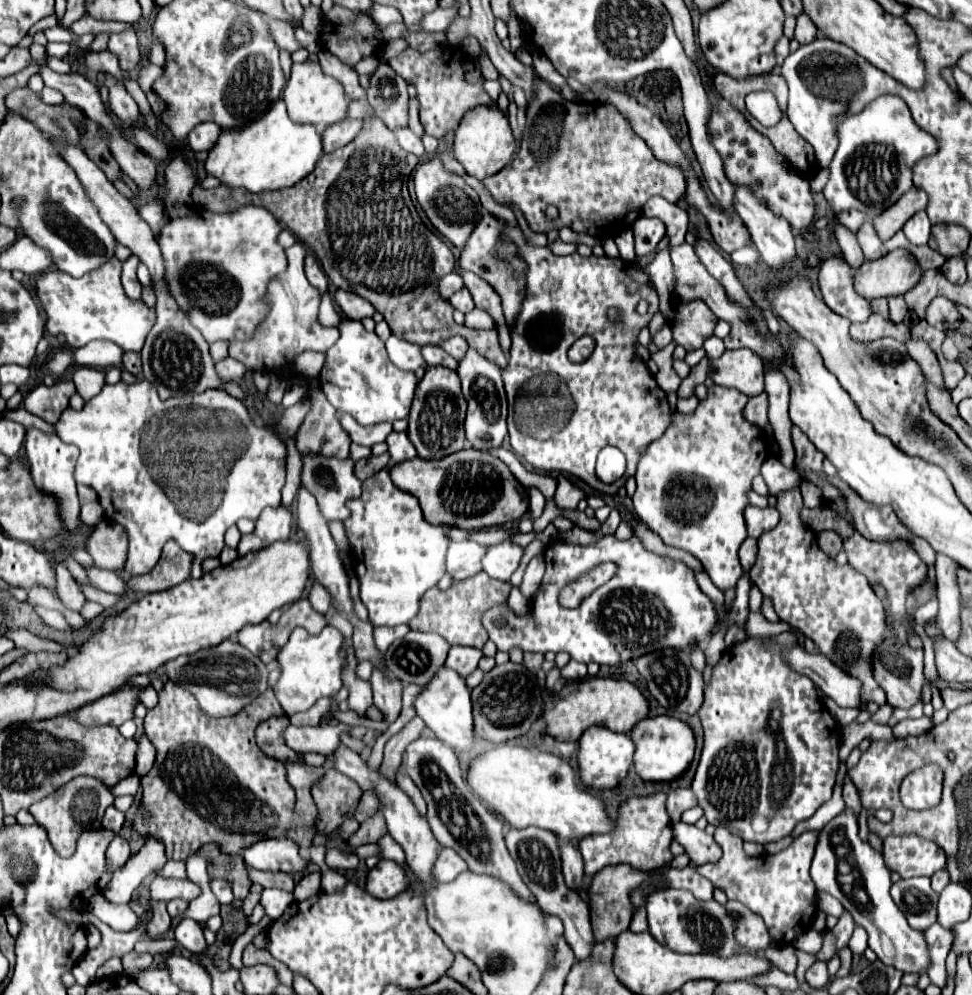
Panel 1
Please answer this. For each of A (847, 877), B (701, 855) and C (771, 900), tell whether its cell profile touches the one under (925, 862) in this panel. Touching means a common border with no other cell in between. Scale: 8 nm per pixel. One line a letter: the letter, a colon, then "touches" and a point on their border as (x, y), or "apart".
A: touches (885, 862)
B: apart
C: apart

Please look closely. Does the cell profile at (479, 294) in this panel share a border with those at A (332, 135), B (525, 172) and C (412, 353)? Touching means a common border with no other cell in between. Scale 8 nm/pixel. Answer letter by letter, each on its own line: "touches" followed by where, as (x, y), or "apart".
A: apart
B: apart
C: apart

